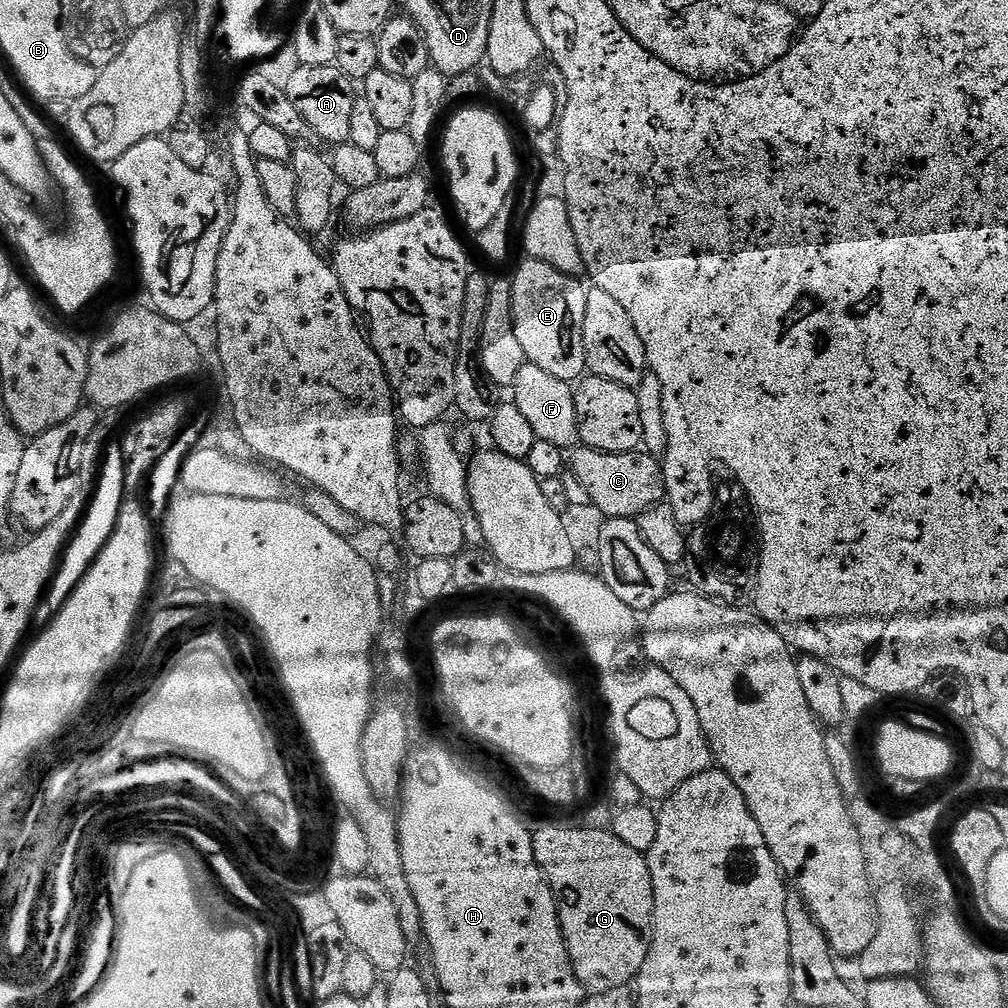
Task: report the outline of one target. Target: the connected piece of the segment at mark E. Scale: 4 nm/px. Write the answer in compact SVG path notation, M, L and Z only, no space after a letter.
M525 259L523 263L516 276L511 277L511 282L514 330L518 334L518 342L522 345L525 361L554 374L554 378L562 378L569 382L579 381L586 372L582 326L586 322L588 288L580 285L581 281L577 277L562 274L537 260Z

